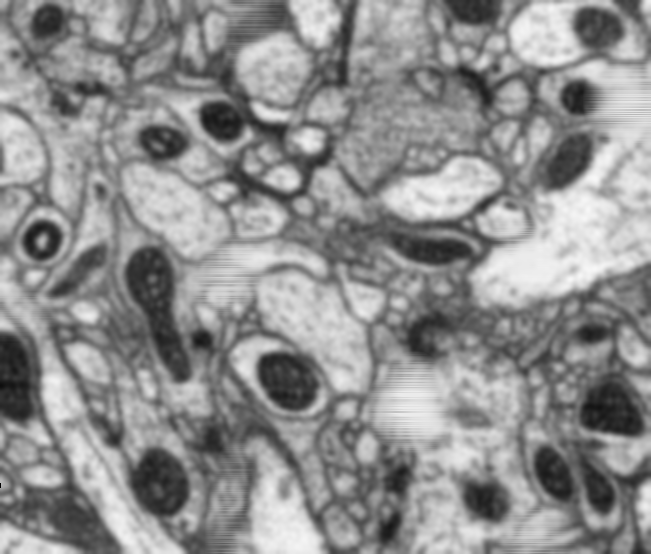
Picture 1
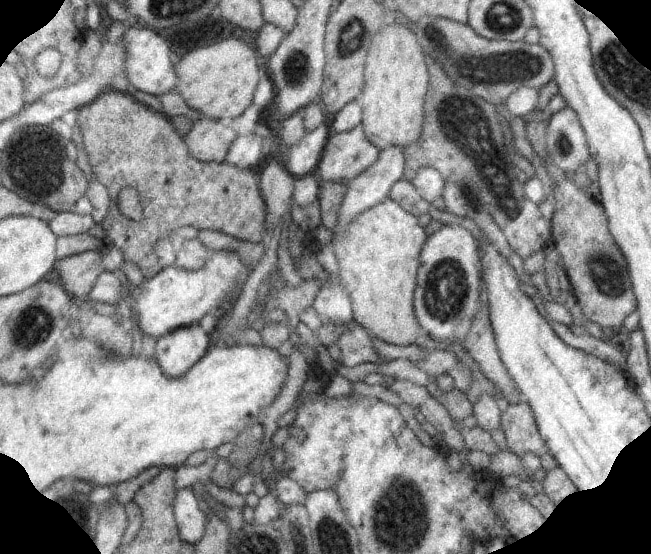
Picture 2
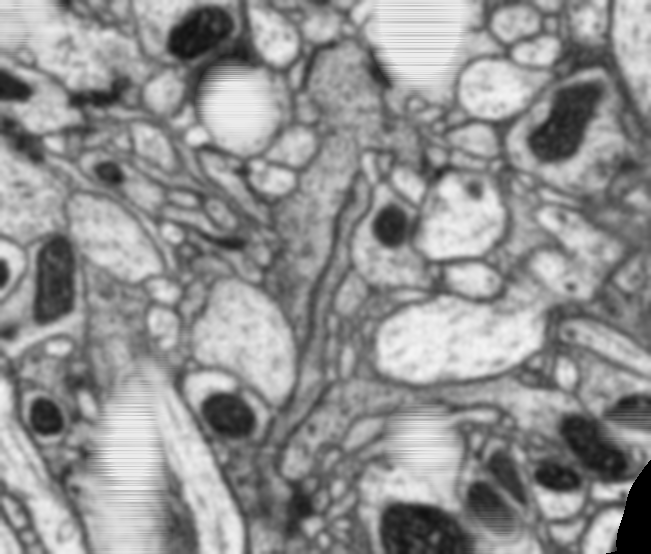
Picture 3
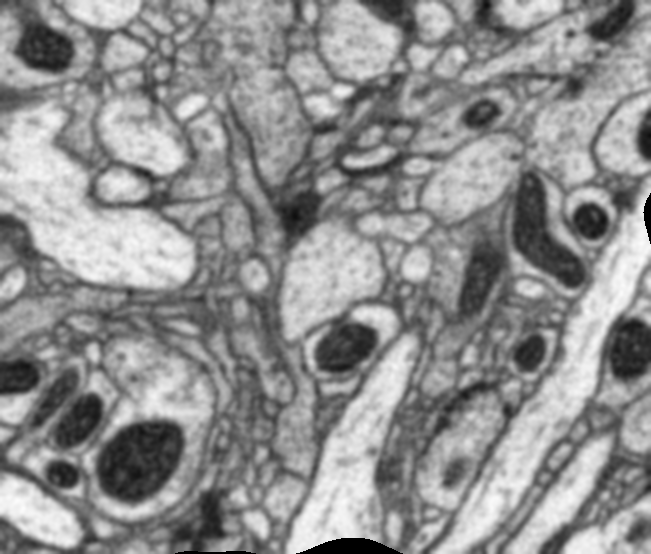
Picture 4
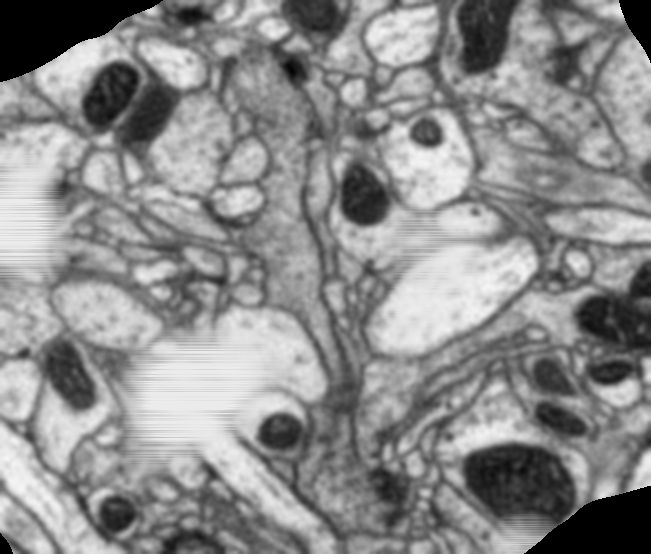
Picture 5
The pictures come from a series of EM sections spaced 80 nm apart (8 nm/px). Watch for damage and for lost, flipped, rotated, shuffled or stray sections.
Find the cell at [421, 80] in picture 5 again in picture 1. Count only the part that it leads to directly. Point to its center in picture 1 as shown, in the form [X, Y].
[512, 98]

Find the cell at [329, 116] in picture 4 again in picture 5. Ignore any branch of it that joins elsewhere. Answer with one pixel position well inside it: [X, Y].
[242, 200]

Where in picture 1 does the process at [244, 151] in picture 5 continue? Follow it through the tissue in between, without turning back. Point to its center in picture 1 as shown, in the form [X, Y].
[328, 107]

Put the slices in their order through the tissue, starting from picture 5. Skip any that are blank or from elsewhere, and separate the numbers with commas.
5, 3, 4, 2, 1

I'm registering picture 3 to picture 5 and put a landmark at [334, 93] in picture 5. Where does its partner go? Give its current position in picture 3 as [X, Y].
[405, 116]

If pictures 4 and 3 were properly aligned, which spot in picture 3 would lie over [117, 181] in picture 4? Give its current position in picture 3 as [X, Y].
[470, 272]

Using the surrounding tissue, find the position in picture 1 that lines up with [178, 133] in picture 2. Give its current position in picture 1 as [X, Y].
[347, 73]

